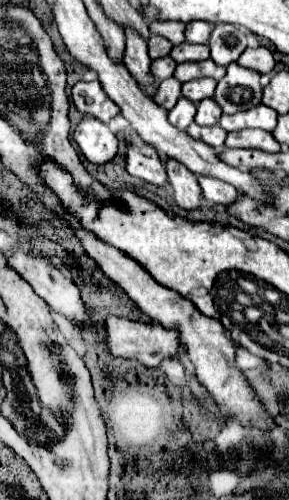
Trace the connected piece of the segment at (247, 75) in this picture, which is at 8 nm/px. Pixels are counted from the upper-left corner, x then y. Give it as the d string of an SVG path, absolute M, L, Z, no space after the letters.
M230 63L226 75L218 81L214 99L222 107L224 113L236 113L250 109L260 103L262 85L260 73L240 67L238 63Z

